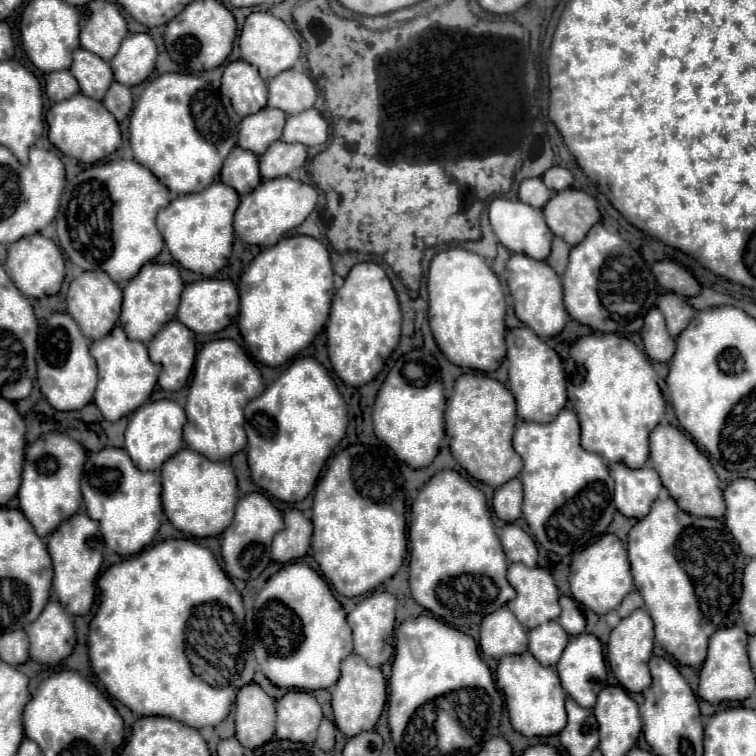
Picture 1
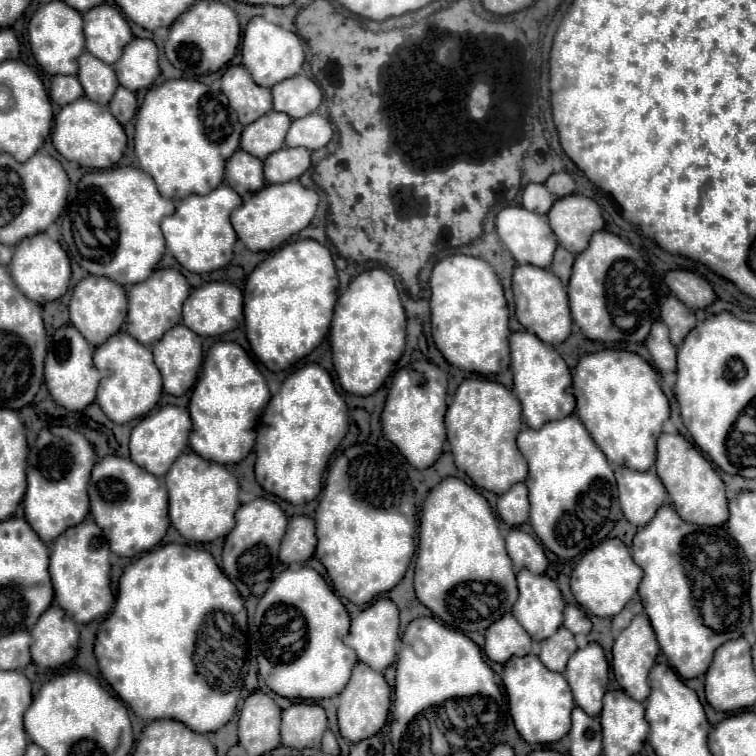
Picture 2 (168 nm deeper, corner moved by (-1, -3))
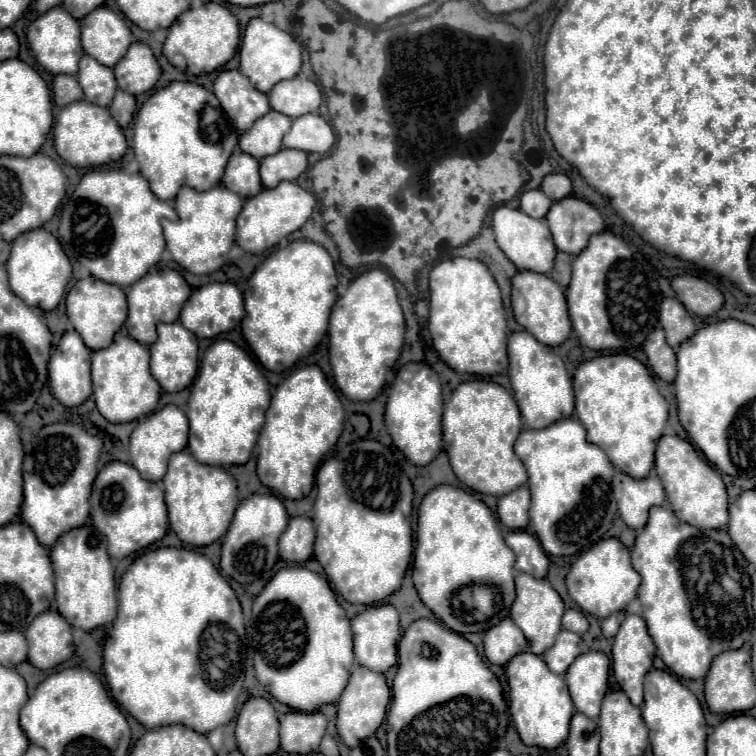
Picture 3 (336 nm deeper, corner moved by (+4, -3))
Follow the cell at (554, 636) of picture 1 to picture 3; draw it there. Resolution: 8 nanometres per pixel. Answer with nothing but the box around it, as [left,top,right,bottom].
[542,631,582,673]

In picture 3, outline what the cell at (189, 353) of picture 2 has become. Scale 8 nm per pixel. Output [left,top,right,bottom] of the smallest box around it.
[150,321,198,393]

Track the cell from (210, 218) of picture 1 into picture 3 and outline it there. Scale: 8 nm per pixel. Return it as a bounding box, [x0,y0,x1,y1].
[162,185,242,275]

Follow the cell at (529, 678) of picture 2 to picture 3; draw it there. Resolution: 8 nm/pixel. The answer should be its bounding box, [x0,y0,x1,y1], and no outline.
[506,651,574,749]

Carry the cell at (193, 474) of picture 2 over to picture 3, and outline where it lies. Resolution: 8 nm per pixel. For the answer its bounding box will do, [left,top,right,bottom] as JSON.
[162,451,238,547]

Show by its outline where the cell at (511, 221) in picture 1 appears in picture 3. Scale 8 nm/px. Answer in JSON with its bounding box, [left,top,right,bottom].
[492,205,556,275]

